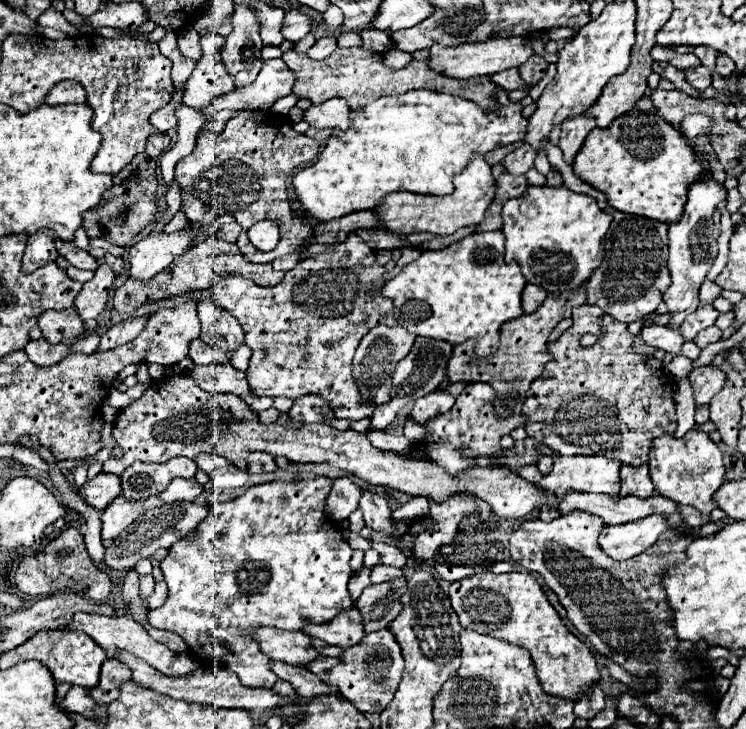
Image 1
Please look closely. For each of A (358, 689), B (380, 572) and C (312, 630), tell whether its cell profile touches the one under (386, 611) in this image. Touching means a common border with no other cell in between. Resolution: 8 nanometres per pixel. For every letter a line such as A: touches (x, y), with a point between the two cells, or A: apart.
A: touches (376, 630)
B: touches (388, 580)
C: touches (361, 619)

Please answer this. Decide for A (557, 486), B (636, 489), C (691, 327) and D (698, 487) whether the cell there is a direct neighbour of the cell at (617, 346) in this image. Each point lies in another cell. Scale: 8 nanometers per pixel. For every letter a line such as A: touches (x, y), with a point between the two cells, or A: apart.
A: touches (591, 454)
B: touches (633, 465)
C: apart
D: touches (652, 440)

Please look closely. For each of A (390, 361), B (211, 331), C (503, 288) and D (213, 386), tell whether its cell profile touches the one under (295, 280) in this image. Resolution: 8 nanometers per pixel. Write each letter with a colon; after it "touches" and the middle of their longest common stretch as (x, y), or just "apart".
A: touches (352, 360)
B: touches (232, 315)
C: touches (391, 302)
D: touches (248, 382)

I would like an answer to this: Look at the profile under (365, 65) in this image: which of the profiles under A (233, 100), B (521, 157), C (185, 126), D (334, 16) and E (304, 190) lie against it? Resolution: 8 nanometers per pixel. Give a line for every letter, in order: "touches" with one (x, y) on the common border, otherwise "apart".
A: touches (292, 71)
B: apart
C: apart
D: apart
E: touches (461, 97)

